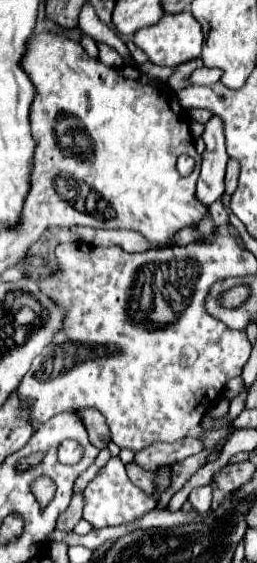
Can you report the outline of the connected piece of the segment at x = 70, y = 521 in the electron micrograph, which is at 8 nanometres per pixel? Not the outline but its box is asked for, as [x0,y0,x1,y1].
[57,491,85,533]

